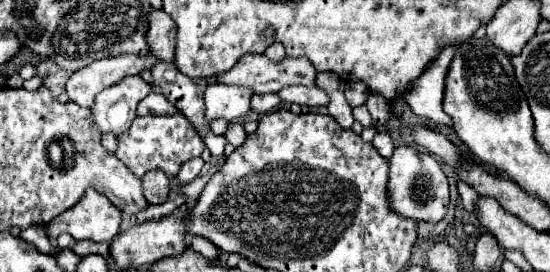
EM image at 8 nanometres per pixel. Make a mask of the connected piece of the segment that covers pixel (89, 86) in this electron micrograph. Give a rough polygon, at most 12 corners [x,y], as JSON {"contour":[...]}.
{"contour":[[118,55],[66,83],[72,103],[90,107],[96,93],[150,69],[154,55]]}

